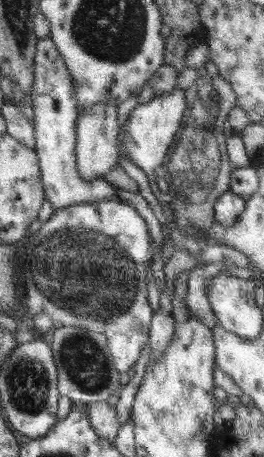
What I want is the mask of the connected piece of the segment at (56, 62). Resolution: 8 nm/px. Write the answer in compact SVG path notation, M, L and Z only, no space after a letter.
M50 35L37 39L34 55L34 82L29 94L34 106L34 150L40 165L40 182L45 198L48 198L52 208L57 210L80 203L112 200L121 201L117 190L110 182L99 179L86 182L80 178L76 170L76 128L77 128L77 100L75 86L64 59L58 52Z

